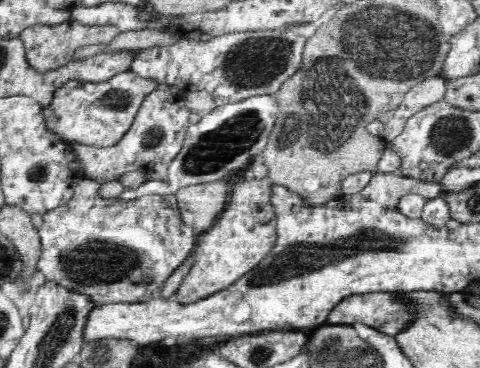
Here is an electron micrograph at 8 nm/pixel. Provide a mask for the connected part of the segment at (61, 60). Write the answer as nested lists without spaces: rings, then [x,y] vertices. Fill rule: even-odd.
[[[70,16],[66,21],[55,25],[47,25],[42,23],[36,23],[28,25],[20,32],[20,39],[23,41],[25,47],[25,56],[32,67],[40,69],[40,71],[47,71],[53,69],[58,65],[70,62],[73,59],[75,50],[78,46],[88,45],[102,45],[106,42],[106,38],[102,38],[102,32],[106,30],[106,27],[90,26],[80,23]]]

